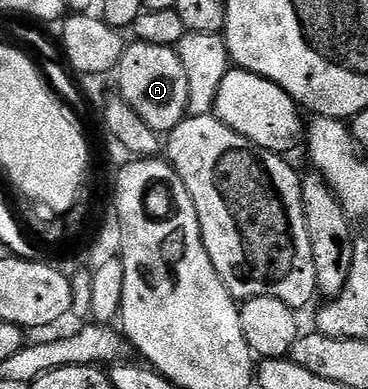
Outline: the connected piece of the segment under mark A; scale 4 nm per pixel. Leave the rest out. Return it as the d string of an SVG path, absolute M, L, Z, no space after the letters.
M133 41L125 45L120 65L115 68L114 78L120 85L119 97L150 124L157 132L172 130L179 122L189 117L188 101L190 100L189 81L182 60L177 51L170 46L146 44Z

